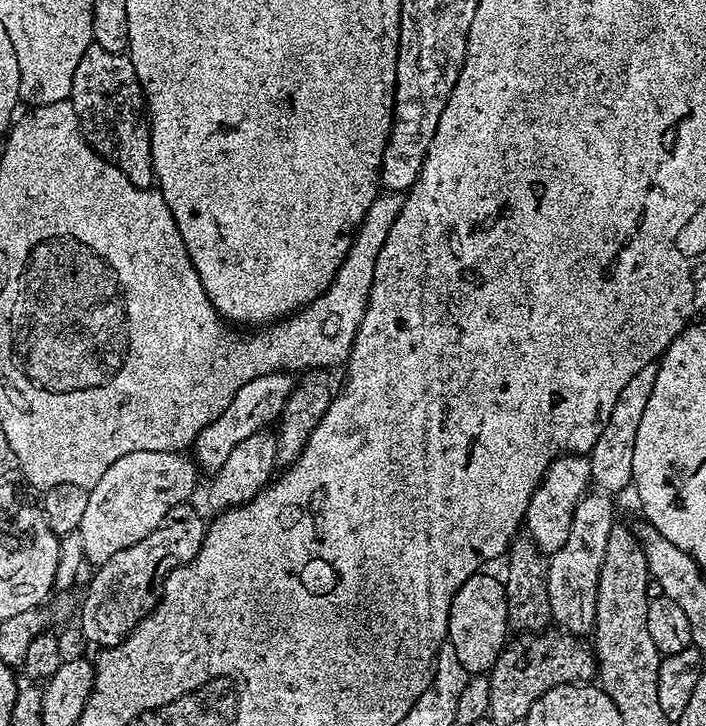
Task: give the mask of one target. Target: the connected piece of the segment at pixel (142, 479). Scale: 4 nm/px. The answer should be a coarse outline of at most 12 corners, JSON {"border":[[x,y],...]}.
{"border":[[134,450],[88,493],[85,561],[102,565],[193,499],[195,459]]}

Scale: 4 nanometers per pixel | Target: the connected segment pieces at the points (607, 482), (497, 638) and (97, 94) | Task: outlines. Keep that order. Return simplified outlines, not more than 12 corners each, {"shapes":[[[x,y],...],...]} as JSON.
{"shapes":[[[658,363],[642,366],[614,402],[588,456],[605,494],[632,484],[634,438]],[[480,571],[451,600],[448,643],[471,675],[508,641],[503,581]],[[92,43],[70,99],[88,145],[153,187],[132,59]]]}

